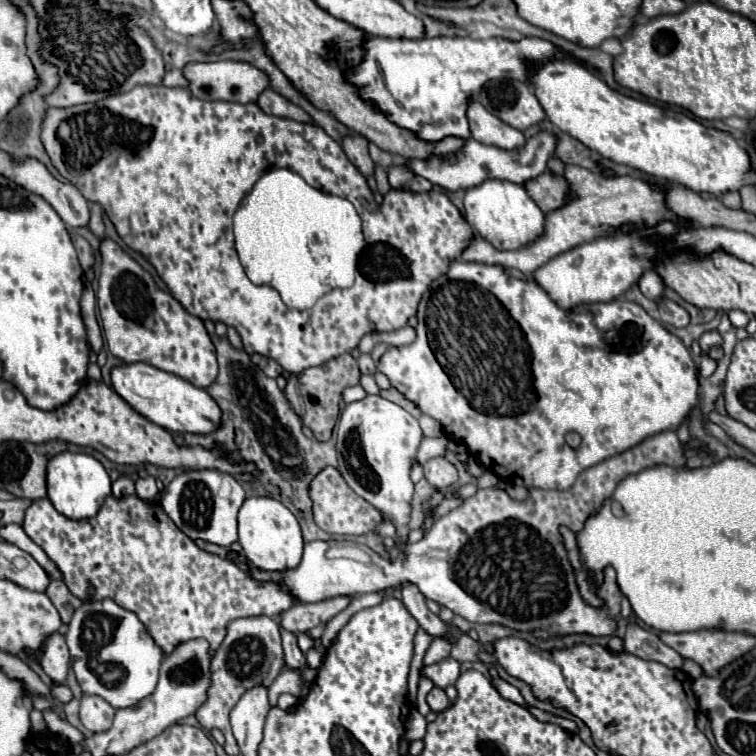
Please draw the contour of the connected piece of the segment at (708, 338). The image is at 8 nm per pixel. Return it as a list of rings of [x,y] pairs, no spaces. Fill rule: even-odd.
[[[707,331],[699,339],[699,345],[701,345],[701,351],[703,353],[707,353],[713,345],[721,345],[721,343],[723,343],[723,337],[721,337],[719,331]]]

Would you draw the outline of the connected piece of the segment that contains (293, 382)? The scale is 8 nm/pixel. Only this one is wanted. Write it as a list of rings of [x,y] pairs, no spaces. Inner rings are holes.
[[[343,353],[335,359],[329,359],[323,367],[309,367],[307,371],[301,371],[299,375],[291,375],[287,379],[287,385],[285,385],[283,393],[289,401],[289,405],[293,407],[293,411],[299,415],[301,423],[307,425],[313,431],[315,439],[327,441],[331,437],[333,425],[339,417],[341,391],[345,387],[357,385],[359,377],[361,377],[361,371],[357,367],[357,361],[349,353]]]

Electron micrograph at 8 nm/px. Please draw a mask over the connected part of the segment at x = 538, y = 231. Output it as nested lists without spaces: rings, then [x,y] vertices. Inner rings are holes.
[[[487,179],[477,187],[467,189],[463,199],[467,223],[499,251],[515,251],[531,245],[545,231],[545,213],[527,195],[527,191],[511,181]]]

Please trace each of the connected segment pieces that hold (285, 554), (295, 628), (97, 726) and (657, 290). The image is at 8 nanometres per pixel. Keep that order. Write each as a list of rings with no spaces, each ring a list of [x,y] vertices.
[[[247,497],[239,509],[239,543],[251,565],[265,571],[285,571],[297,567],[303,555],[303,537],[295,515],[277,499]]]
[[[325,599],[319,603],[295,603],[289,611],[281,613],[281,625],[293,633],[303,633],[315,625],[327,623],[339,611],[347,609],[351,599]]]
[[[83,695],[79,715],[81,715],[81,723],[89,731],[101,733],[111,727],[113,717],[115,717],[115,709],[99,695]]]
[[[647,269],[643,271],[643,275],[639,277],[637,281],[637,287],[641,289],[641,293],[647,297],[647,299],[653,299],[653,301],[659,301],[663,297],[663,281],[661,277],[653,271],[653,269]]]

